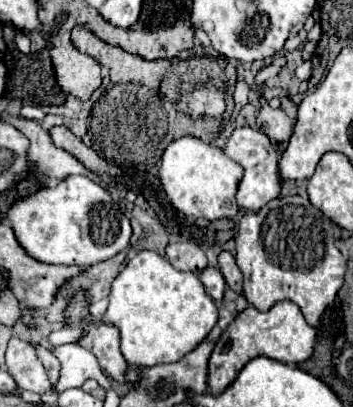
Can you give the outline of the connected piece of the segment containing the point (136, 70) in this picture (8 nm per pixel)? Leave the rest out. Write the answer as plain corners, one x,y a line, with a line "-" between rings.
75,27
71,31
71,41
81,53
87,53
101,65
107,65
111,69
111,83
115,85
129,83
143,85
145,89
159,89
161,79
171,65
171,61
147,61
115,45
107,45
85,27

